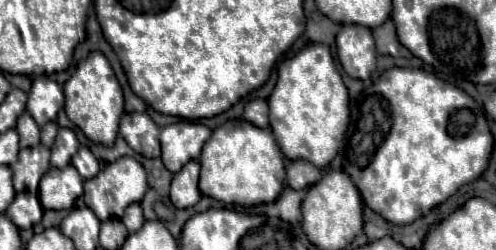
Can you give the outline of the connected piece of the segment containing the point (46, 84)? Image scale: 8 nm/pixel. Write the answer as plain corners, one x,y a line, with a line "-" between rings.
35,78
33,86
29,90
27,100
27,112
35,116
35,122
39,126
57,120
57,112
63,106
63,88
49,78

